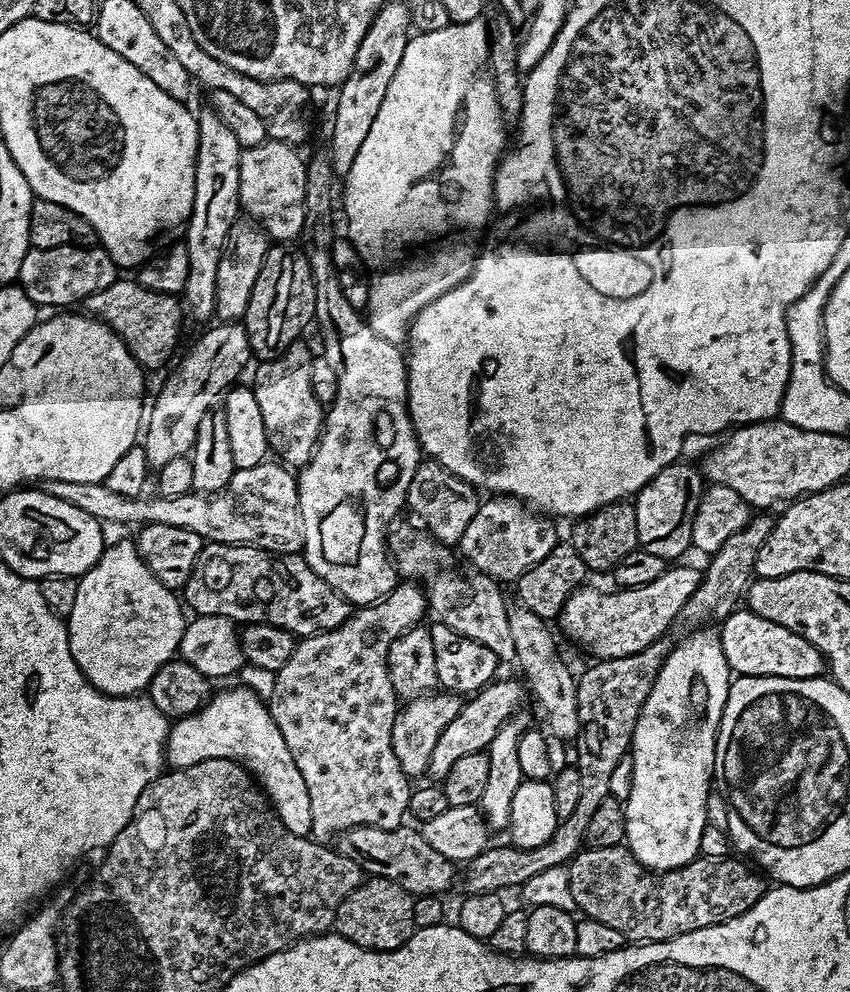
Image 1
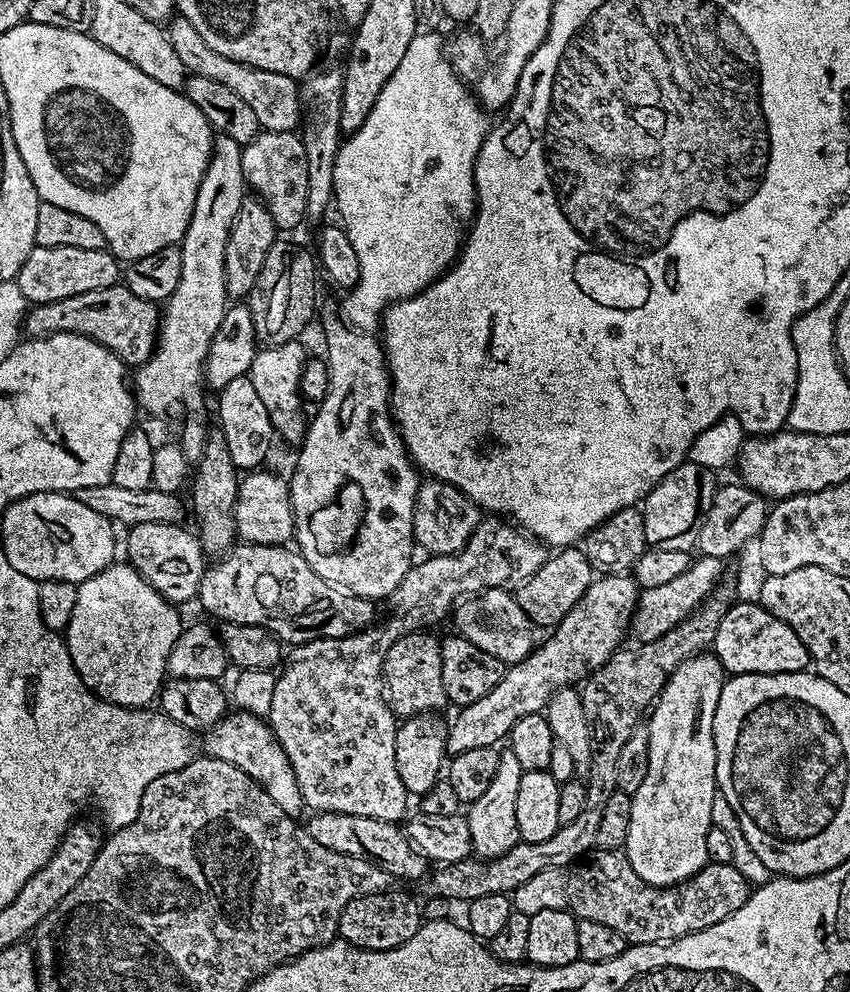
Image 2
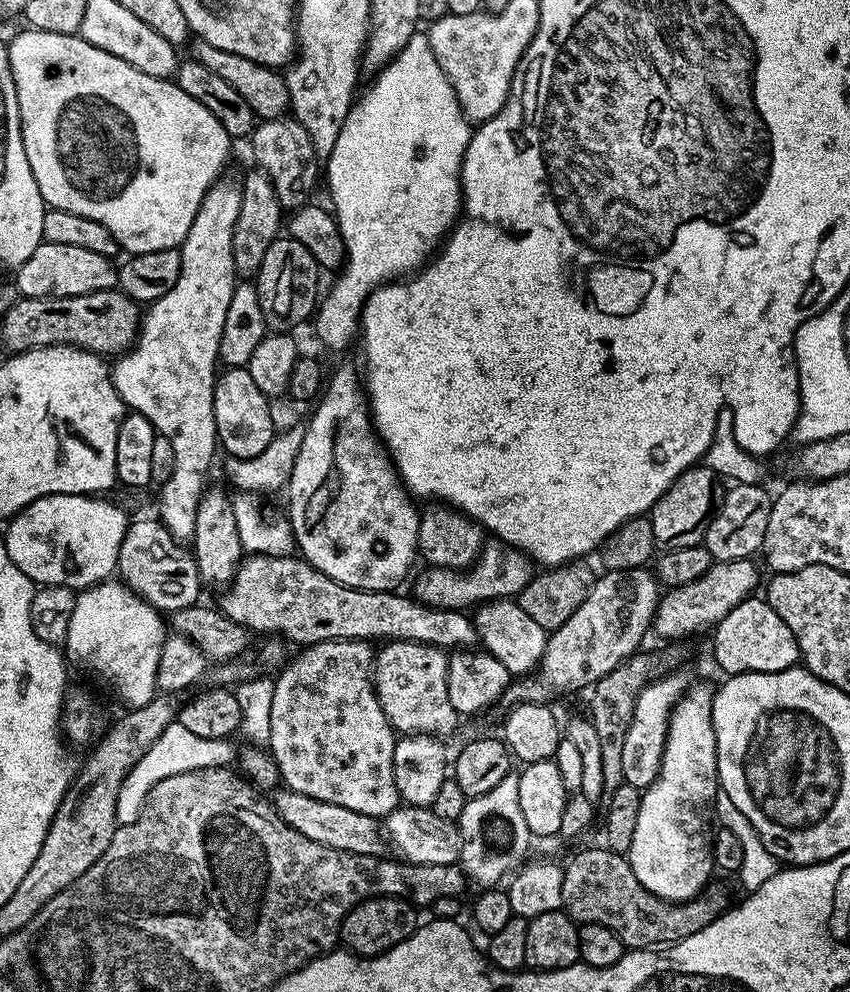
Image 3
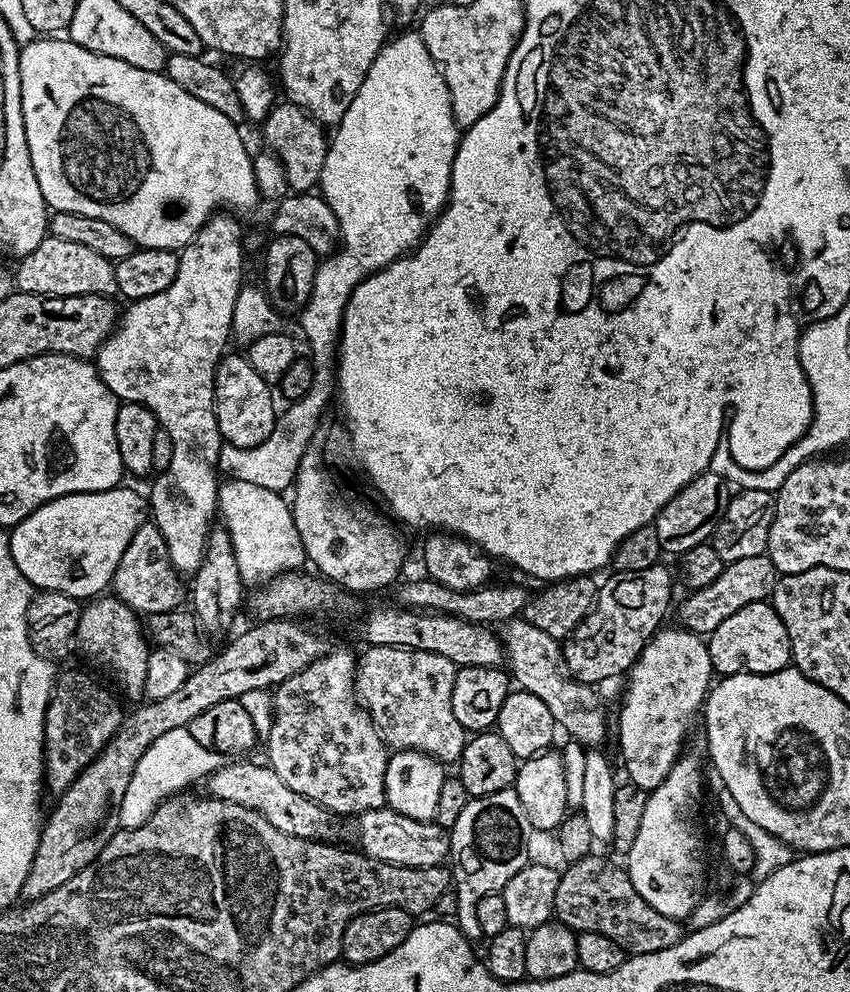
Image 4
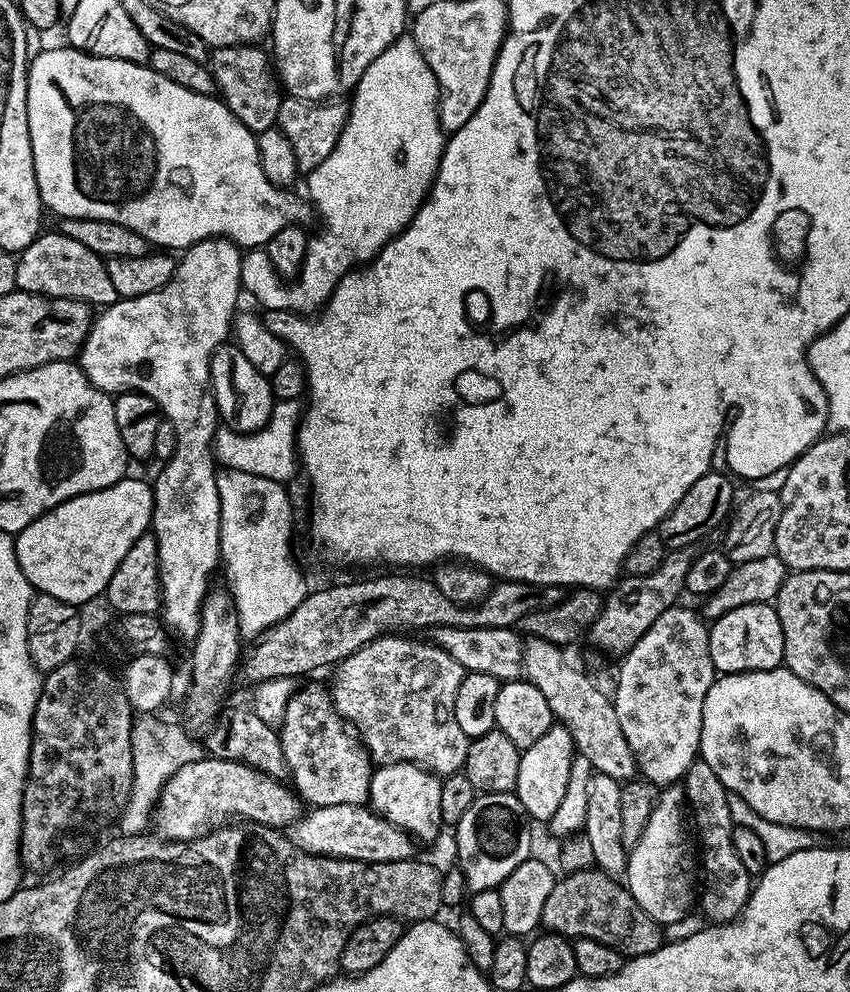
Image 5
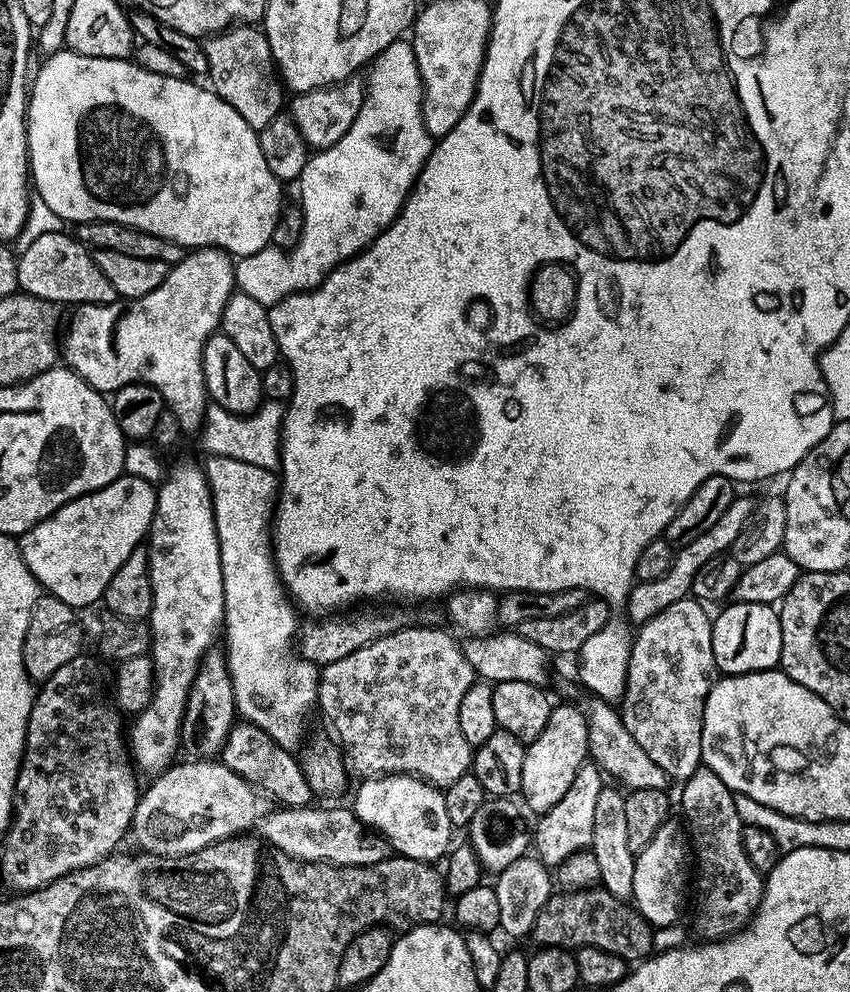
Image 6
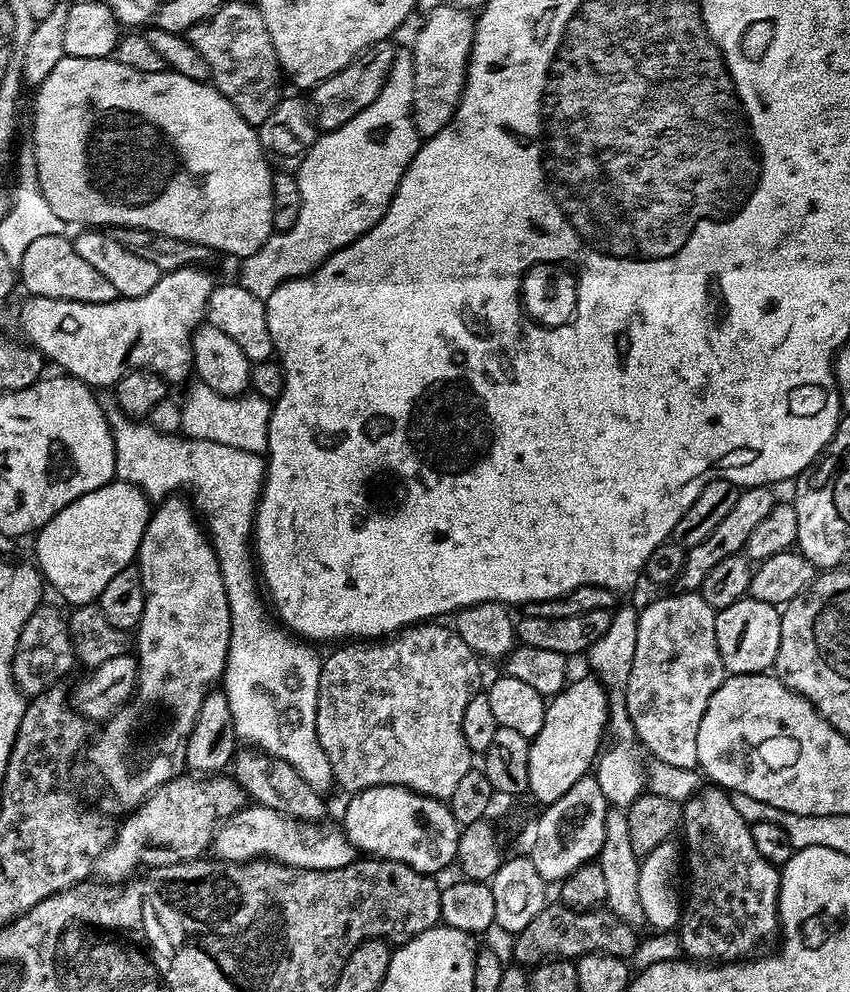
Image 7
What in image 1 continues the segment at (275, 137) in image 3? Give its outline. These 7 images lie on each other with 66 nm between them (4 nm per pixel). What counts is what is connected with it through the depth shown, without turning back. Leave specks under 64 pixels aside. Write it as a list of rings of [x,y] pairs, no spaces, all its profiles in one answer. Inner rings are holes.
[[[263,140],[258,146],[243,149],[238,166],[238,194],[243,215],[255,220],[265,234],[276,242],[292,242],[299,237],[306,218],[305,157],[300,157],[299,147]]]

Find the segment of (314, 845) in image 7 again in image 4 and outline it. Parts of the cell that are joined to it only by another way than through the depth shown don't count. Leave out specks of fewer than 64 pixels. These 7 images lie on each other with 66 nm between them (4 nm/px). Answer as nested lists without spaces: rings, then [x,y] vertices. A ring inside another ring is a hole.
[[[390,807],[361,812],[355,817],[356,840],[359,851],[375,860],[385,860],[398,866],[438,868],[450,856],[450,836],[442,825],[431,820],[406,818]]]

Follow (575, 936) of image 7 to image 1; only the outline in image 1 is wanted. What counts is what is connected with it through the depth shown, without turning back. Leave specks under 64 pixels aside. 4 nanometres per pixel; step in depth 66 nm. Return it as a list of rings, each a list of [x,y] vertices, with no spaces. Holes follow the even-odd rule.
[[[615,844],[601,848],[585,847],[577,852],[567,869],[570,874],[571,893],[574,894],[577,909],[584,916],[594,918],[594,922],[602,922],[605,926],[614,926],[614,930],[622,930],[625,941],[655,942],[672,940],[675,936],[690,934],[694,930],[702,930],[726,922],[730,918],[738,918],[746,914],[746,910],[750,910],[754,902],[758,902],[758,898],[764,896],[765,877],[755,867],[747,868],[743,859],[732,859],[699,855],[681,868],[669,872],[652,872],[638,863],[627,846]]]

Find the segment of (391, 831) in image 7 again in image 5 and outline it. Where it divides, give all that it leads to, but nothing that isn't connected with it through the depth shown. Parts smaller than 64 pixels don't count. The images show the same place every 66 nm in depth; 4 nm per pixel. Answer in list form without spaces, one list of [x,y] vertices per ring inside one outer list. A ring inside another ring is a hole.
[[[386,764],[377,767],[372,773],[368,791],[370,807],[373,812],[417,841],[432,840],[439,834],[442,824],[442,806],[438,806],[438,801],[442,798],[440,782],[441,777],[435,772],[427,772],[417,764]]]

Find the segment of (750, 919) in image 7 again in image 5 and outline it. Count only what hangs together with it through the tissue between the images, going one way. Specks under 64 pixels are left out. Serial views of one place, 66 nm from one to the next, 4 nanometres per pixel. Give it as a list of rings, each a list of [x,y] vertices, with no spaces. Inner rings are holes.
[[[703,758],[692,763],[688,775],[682,781],[682,787],[691,819],[692,816],[696,819],[694,832],[698,837],[698,864],[702,869],[702,887],[698,892],[699,911],[713,925],[729,924],[747,906],[754,887],[753,876],[746,874],[746,866],[742,866],[742,858],[738,858],[738,850],[734,850],[734,825],[730,806],[727,805],[729,791]]]

